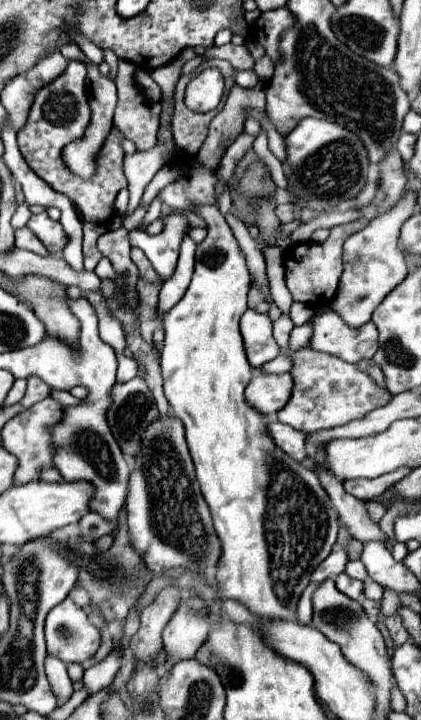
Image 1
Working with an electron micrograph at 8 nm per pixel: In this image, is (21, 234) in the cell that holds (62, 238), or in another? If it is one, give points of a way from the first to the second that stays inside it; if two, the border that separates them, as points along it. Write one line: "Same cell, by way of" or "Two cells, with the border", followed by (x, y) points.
Two cells, with the border (27, 226), (46, 246), (49, 254)

